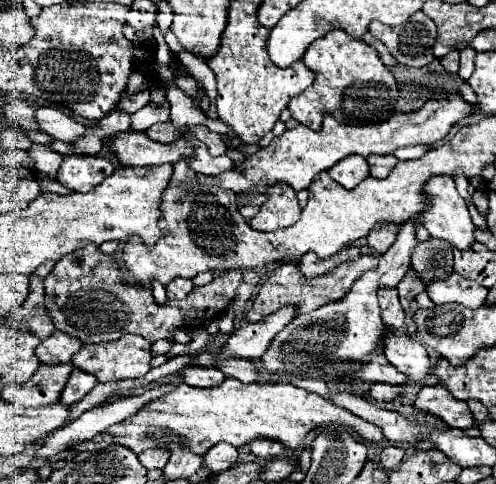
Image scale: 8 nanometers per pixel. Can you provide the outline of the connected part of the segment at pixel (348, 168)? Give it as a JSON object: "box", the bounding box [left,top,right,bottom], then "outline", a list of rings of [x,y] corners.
{"box":[328,156,370,188],"outline":[[[350,156],[350,158],[344,158],[342,162],[338,162],[336,166],[332,166],[328,170],[328,174],[338,182],[342,184],[344,188],[356,188],[362,180],[366,180],[370,176],[370,170],[368,170],[368,162],[362,158],[362,156]]]}

